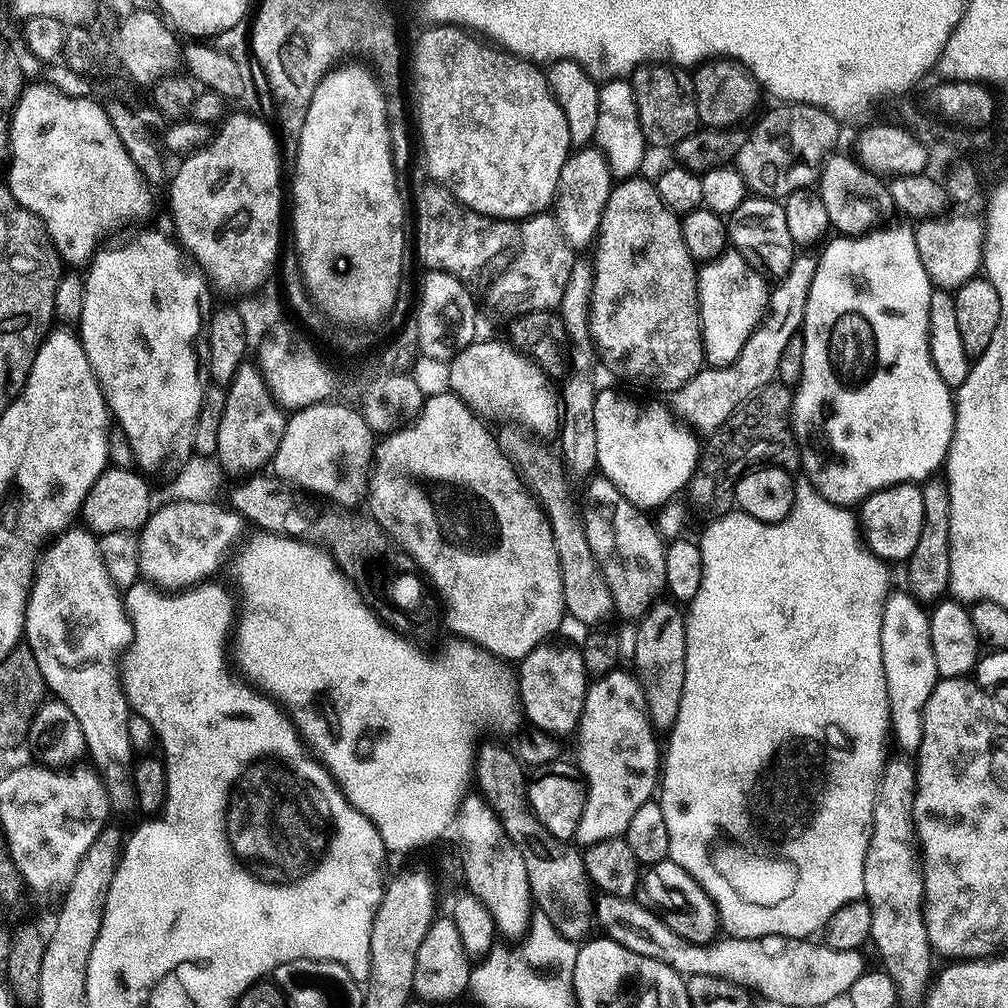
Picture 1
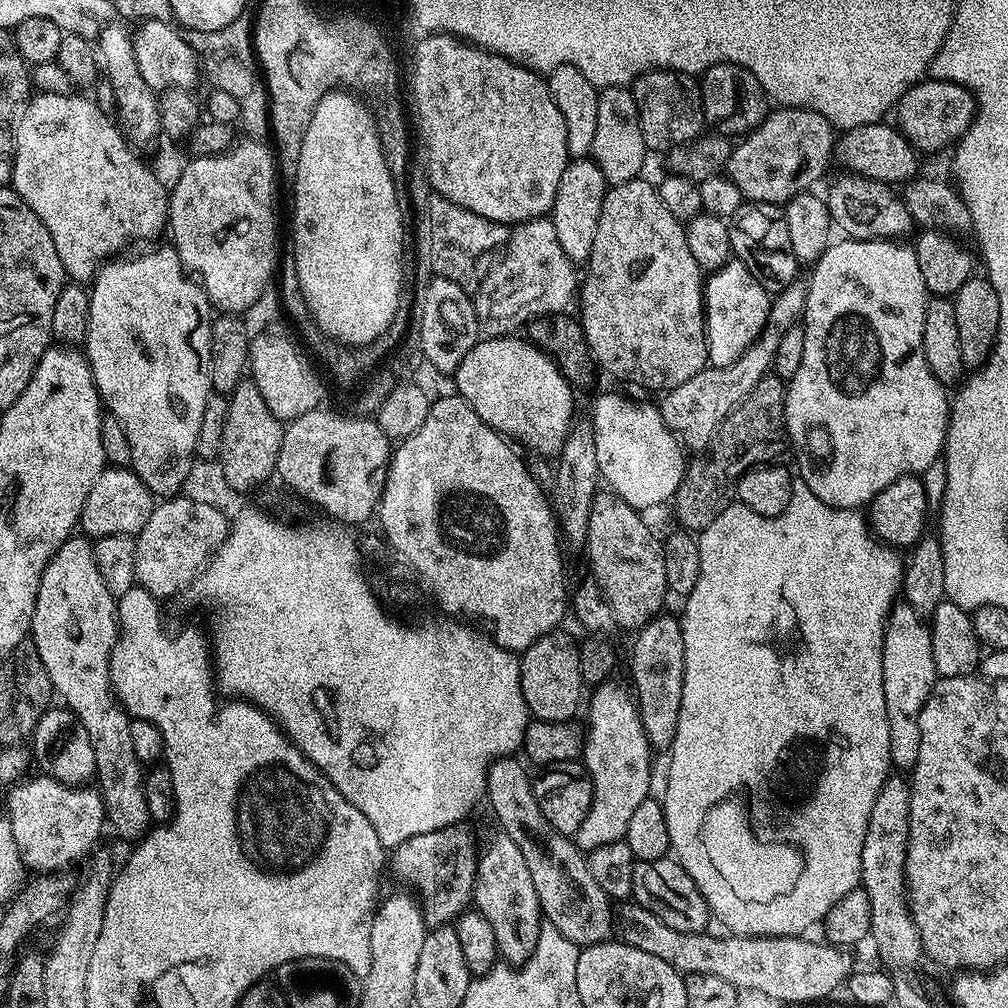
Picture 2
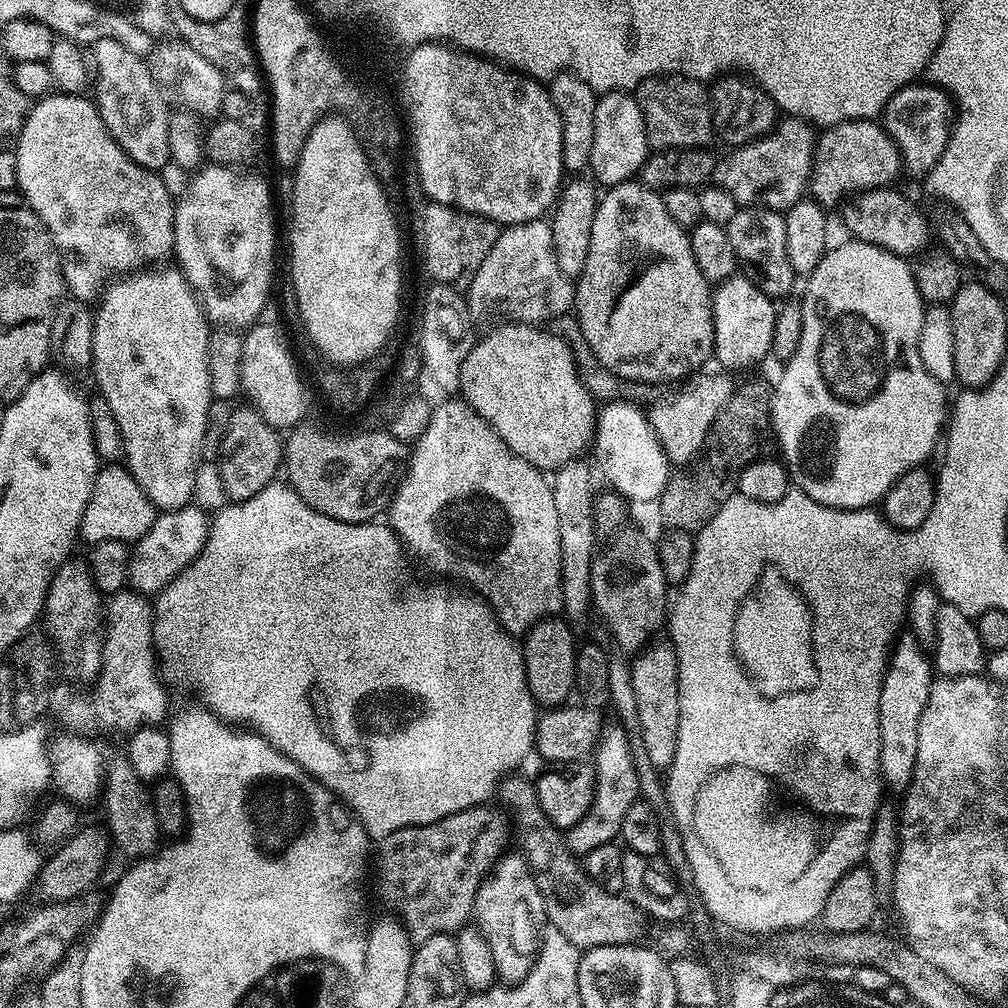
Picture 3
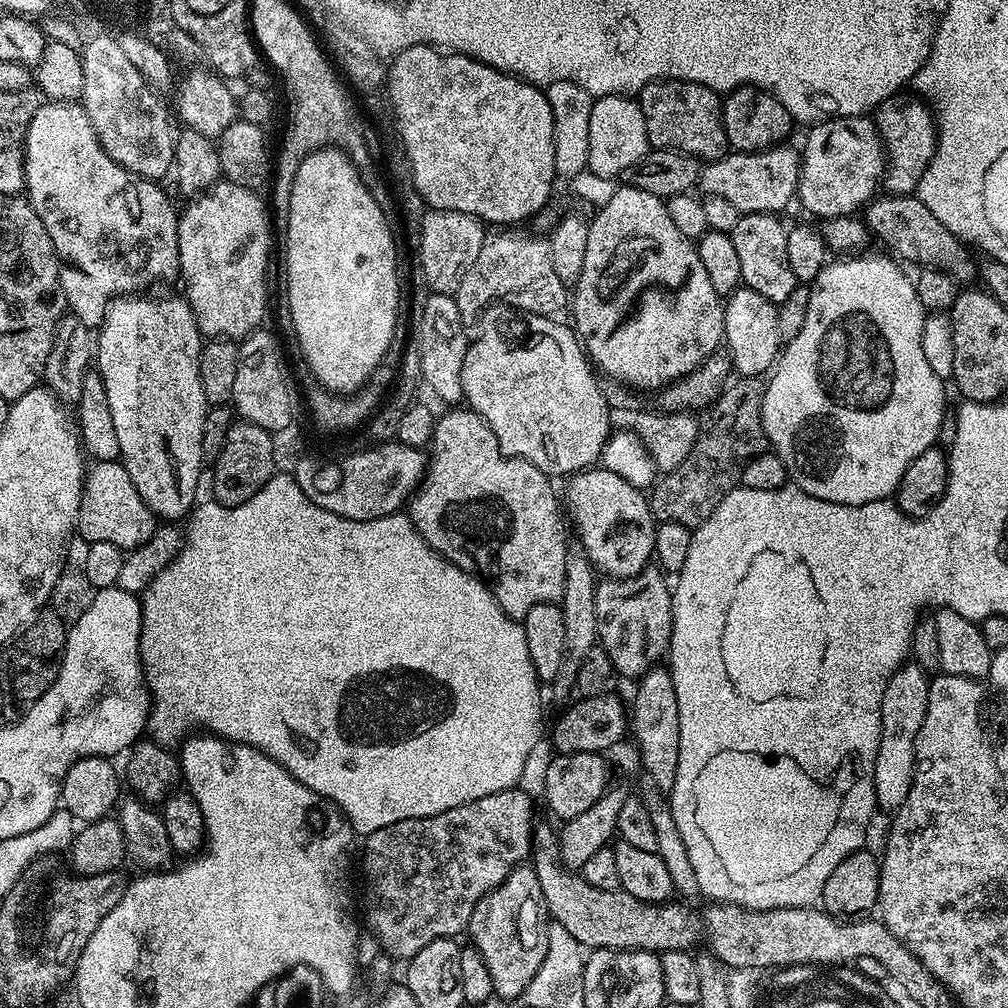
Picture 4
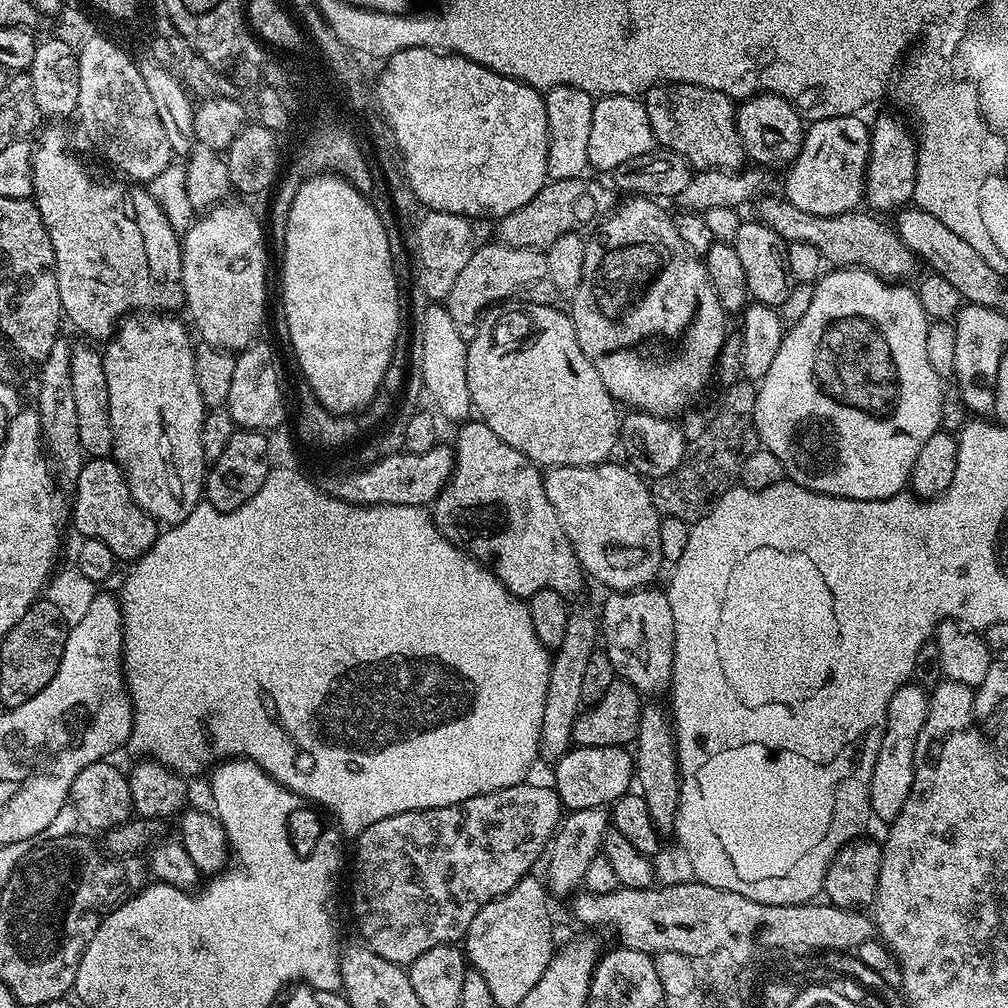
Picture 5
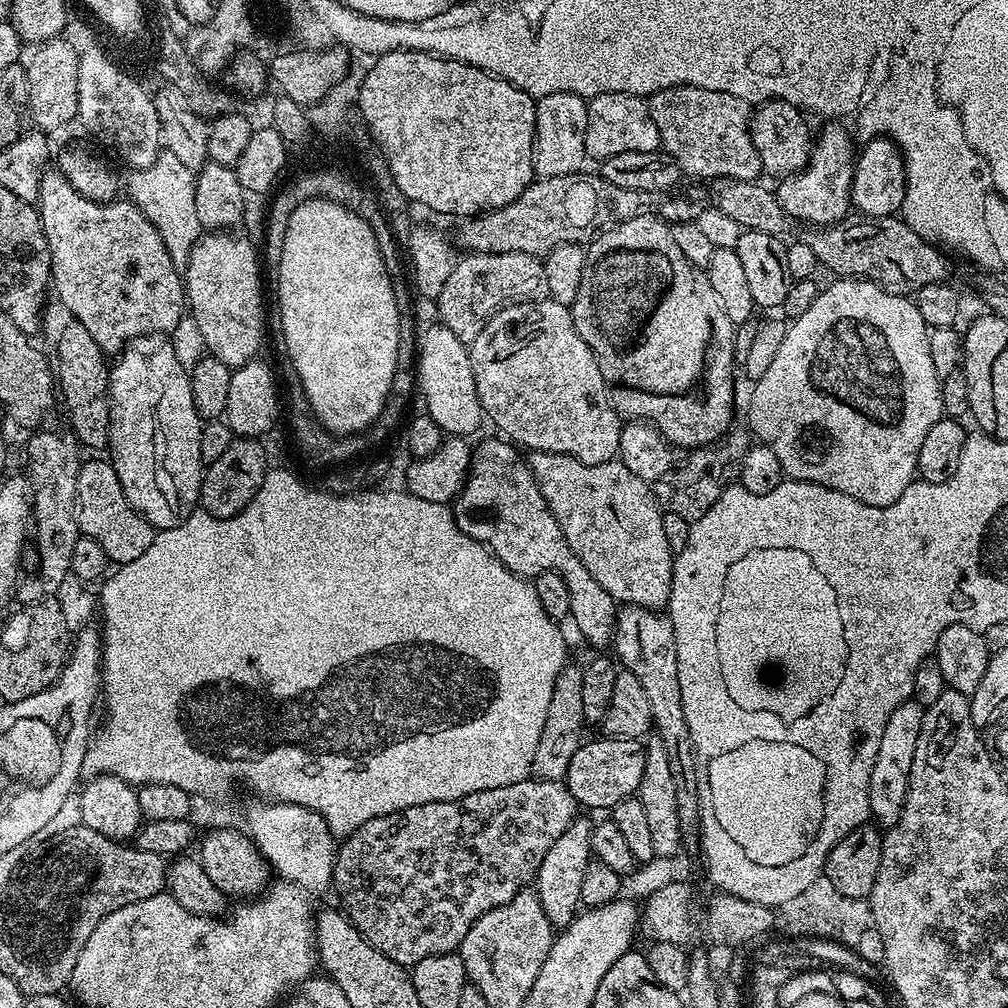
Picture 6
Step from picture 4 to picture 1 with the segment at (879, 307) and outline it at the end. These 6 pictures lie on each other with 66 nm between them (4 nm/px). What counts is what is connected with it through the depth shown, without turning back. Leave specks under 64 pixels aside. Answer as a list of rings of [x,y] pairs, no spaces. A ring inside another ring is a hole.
[[[911,223],[908,224],[892,224],[889,228],[877,227],[875,230],[869,231],[861,236],[837,235],[837,240],[832,240],[824,248],[824,253],[819,253],[816,261],[816,269],[814,270],[814,282],[810,284],[810,298],[806,298],[806,314],[804,315],[804,326],[802,329],[802,340],[804,336],[804,353],[800,356],[800,385],[795,385],[794,395],[792,397],[792,430],[794,433],[795,443],[800,444],[800,464],[804,467],[803,475],[816,485],[816,492],[822,494],[822,498],[826,498],[830,502],[841,506],[856,506],[860,501],[865,500],[870,494],[881,492],[883,488],[893,488],[896,484],[911,484],[913,482],[923,482],[933,474],[941,471],[942,465],[948,459],[948,447],[952,441],[952,431],[956,425],[956,405],[954,403],[954,392],[946,386],[946,382],[942,382],[942,377],[938,375],[938,370],[934,370],[934,362],[930,358],[930,342],[928,341],[928,323],[930,322],[930,298],[934,291],[932,279],[926,274],[926,266],[922,266],[922,258],[918,258],[918,246],[916,245],[916,234]]]

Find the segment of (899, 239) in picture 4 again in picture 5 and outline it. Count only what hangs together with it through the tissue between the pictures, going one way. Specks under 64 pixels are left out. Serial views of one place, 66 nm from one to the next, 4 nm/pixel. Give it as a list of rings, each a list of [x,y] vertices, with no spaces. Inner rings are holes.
[[[904,206],[895,213],[895,216],[895,230],[902,238],[902,242],[906,242],[906,246],[916,255],[917,261],[924,263],[925,260],[932,267],[929,269],[935,275],[946,278],[946,282],[950,282],[950,286],[954,286],[954,290],[958,290],[960,297],[967,303],[993,307],[992,292],[996,296],[1004,292],[1004,284],[1000,281],[1001,273],[990,267],[986,258],[977,256],[974,246],[966,246],[962,238],[954,234],[954,230],[942,226],[942,222],[934,218],[934,214],[921,208]]]

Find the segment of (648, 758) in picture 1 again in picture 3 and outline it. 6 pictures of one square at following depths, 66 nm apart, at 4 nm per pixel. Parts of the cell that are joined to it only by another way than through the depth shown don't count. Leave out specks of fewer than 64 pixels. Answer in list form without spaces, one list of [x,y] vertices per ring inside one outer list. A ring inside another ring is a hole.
[[[605,727],[600,733],[600,740],[594,749],[594,767],[596,769],[596,793],[592,799],[590,810],[573,828],[567,829],[568,849],[577,854],[594,850],[598,846],[613,843],[619,837],[622,818],[626,818],[626,810],[641,799],[638,784],[638,772],[634,768],[634,758],[623,727]]]

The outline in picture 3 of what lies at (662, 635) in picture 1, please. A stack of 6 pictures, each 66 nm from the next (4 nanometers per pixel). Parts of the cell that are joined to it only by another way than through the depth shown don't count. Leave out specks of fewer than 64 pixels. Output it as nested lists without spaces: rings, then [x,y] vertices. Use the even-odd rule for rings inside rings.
[[[649,643],[635,653],[631,661],[635,701],[642,724],[642,737],[654,766],[666,770],[678,750],[678,658],[671,643]]]

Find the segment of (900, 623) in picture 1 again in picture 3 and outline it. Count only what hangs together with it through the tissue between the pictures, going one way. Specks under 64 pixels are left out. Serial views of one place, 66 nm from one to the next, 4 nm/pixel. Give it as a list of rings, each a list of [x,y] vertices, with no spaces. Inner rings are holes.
[[[904,634],[895,641],[888,657],[888,668],[884,671],[882,694],[878,700],[878,714],[880,715],[880,778],[897,794],[908,791],[910,782],[914,778],[914,762],[918,758],[918,722],[922,718],[922,710],[926,710],[926,698],[930,698],[932,681],[934,679],[934,664],[929,653],[920,647],[915,635]]]

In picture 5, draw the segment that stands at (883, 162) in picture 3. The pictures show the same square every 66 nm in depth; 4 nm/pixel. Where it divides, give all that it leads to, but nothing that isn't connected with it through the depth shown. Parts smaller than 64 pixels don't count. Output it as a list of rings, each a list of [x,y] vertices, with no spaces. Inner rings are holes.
[[[859,115],[835,116],[832,120],[831,129],[822,134],[823,138],[817,142],[813,152],[811,152],[811,145],[804,143],[802,150],[796,155],[795,160],[790,165],[799,170],[801,174],[808,173],[810,176],[820,174],[823,176],[826,193],[830,192],[832,196],[835,196],[835,208],[831,209],[828,214],[832,218],[806,213],[804,210],[798,209],[791,199],[785,198],[783,195],[781,197],[768,196],[769,194],[761,195],[755,201],[754,207],[756,207],[756,212],[754,212],[754,216],[760,223],[770,226],[770,230],[774,230],[774,234],[778,234],[786,242],[794,244],[798,242],[806,242],[817,246],[828,244],[831,242],[832,236],[838,235],[843,228],[848,228],[847,263],[857,268],[867,268],[869,272],[874,272],[877,276],[883,276],[889,282],[900,282],[905,279],[903,276],[910,275],[918,267],[916,255],[906,246],[906,242],[902,242],[902,238],[897,234],[895,227],[891,223],[883,224],[879,220],[881,218],[879,215],[870,214],[872,216],[867,216],[864,212],[848,212],[851,208],[856,208],[859,204],[862,204],[862,201],[865,199],[865,176],[868,173],[868,159],[871,154],[870,128],[867,123],[864,125],[860,119]],[[836,142],[838,145],[848,148],[841,156],[834,152],[833,144]]]

